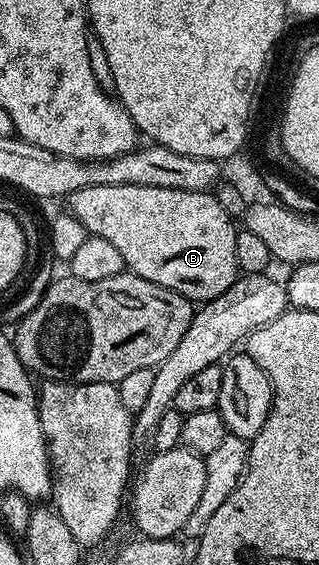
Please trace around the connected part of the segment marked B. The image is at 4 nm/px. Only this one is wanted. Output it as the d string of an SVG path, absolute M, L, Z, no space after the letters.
M89 186L69 195L69 202L69 213L84 224L87 235L108 240L118 249L120 256L124 256L129 273L189 298L191 303L211 302L216 296L228 292L230 285L239 277L235 219L218 203L213 193L151 186Z

